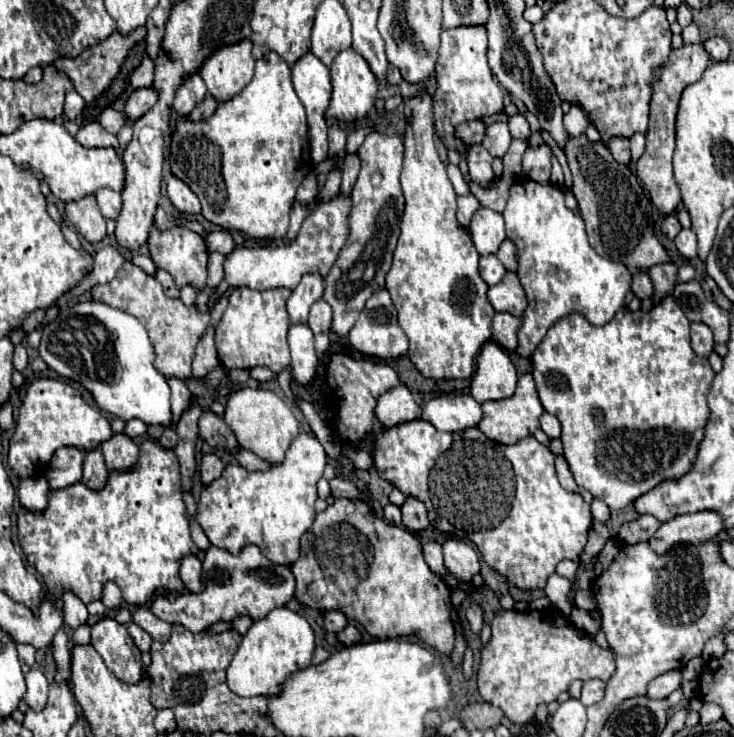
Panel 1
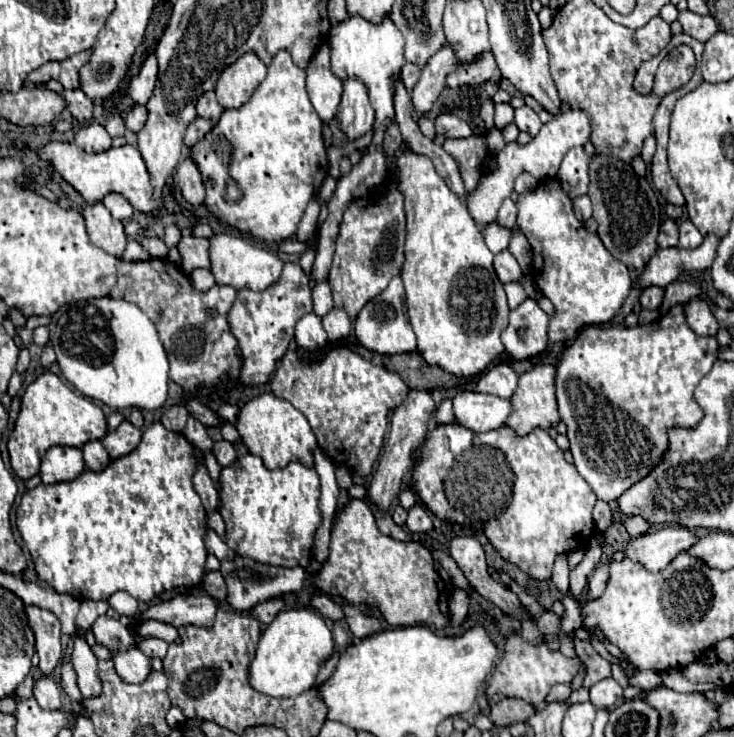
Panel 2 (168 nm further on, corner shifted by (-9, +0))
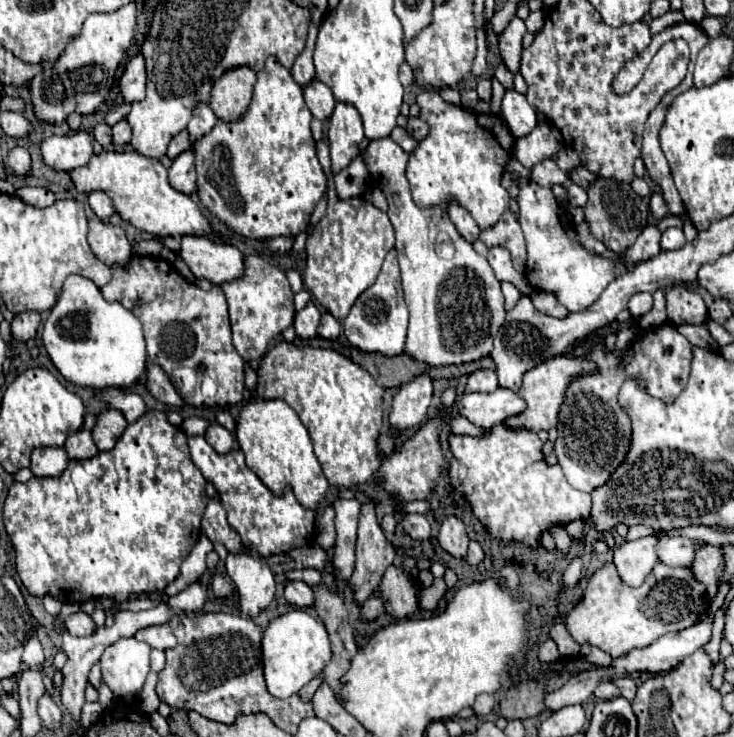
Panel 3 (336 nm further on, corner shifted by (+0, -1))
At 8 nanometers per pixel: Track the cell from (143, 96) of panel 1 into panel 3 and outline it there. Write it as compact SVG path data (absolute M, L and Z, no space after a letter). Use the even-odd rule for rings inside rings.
M126 119L118 121L112 127L112 143L114 145L126 145L130 141L130 137L132 137L132 129L130 129L130 125L128 125Z

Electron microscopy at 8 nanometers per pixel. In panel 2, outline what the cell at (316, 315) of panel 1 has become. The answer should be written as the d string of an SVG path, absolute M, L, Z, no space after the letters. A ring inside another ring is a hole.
M331 310L329 314L323 316L323 330L327 332L327 338L331 342L347 338L347 334L351 330L351 320L345 314L345 310Z

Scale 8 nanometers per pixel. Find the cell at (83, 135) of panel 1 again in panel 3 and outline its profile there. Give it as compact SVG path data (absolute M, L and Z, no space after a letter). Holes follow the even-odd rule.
M86 131L72 135L52 135L40 145L44 163L54 171L74 171L84 167L92 157L92 137Z

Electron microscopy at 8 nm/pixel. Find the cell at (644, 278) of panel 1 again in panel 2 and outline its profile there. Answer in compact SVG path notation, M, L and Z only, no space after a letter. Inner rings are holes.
M647 286L641 294L641 306L647 308L647 310L657 310L663 302L663 294L665 290L659 288L659 286Z

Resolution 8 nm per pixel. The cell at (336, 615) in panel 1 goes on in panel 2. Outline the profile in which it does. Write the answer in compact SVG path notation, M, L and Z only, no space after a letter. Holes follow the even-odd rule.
M315 594L315 596L311 598L311 606L313 606L315 610L319 610L323 616L331 618L331 620L343 620L343 618L345 618L343 608L341 608L335 600L331 600L329 596L325 596L325 594Z

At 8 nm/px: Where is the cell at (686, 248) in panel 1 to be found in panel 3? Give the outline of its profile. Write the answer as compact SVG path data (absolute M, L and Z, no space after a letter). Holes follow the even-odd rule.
M670 227L662 233L662 239L660 239L660 247L662 251L676 251L680 247L684 247L686 243L686 237L682 233L682 229L676 229L676 227Z

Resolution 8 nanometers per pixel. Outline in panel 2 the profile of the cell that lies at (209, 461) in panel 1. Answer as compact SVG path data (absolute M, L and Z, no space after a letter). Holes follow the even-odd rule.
M221 440L221 442L215 442L213 444L213 454L219 462L221 468L227 468L227 466L233 466L235 460L237 460L237 454L235 454L235 448L231 442L227 440Z

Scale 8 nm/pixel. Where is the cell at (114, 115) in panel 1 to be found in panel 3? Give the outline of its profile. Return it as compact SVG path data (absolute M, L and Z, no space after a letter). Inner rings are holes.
M98 123L94 127L94 139L104 147L110 149L112 147L112 129L106 123Z

